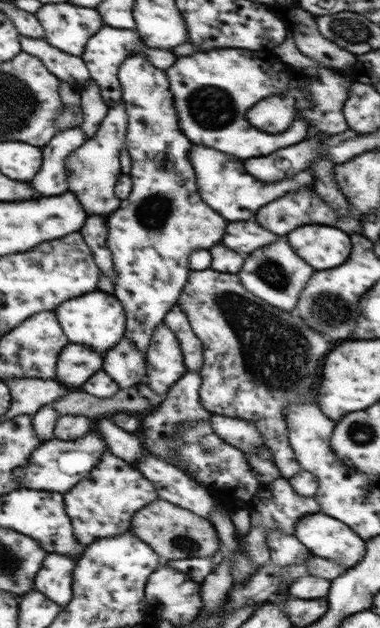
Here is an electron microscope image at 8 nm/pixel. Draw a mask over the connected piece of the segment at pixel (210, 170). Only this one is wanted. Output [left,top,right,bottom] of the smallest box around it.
[189,146,315,220]

